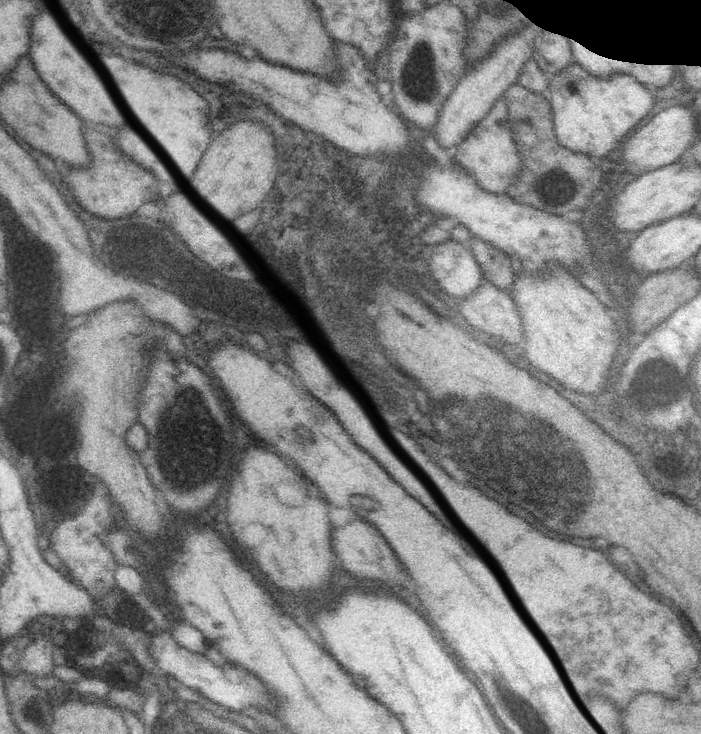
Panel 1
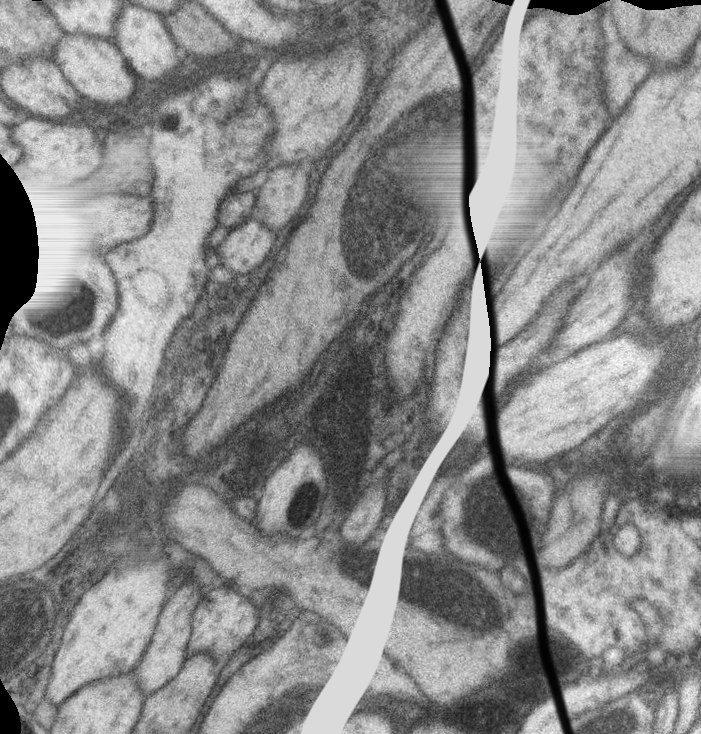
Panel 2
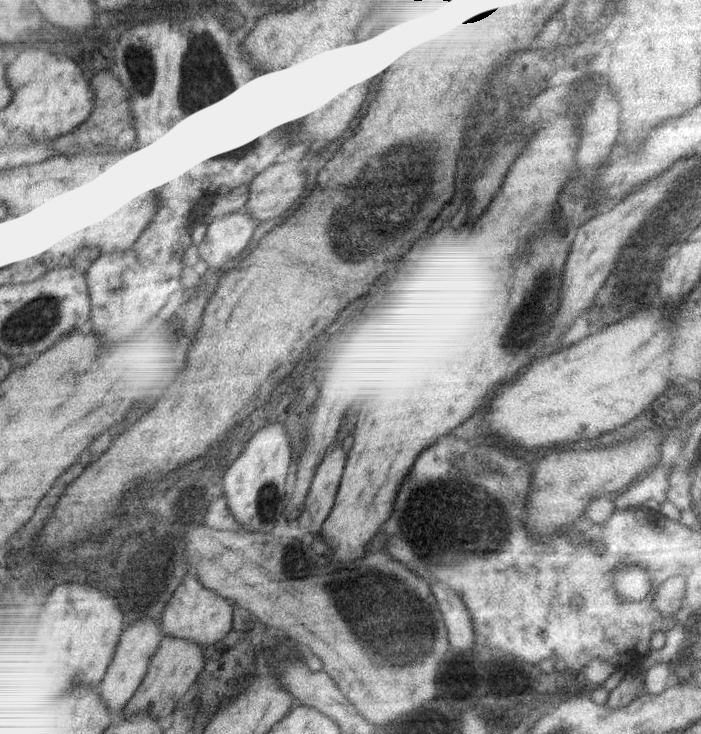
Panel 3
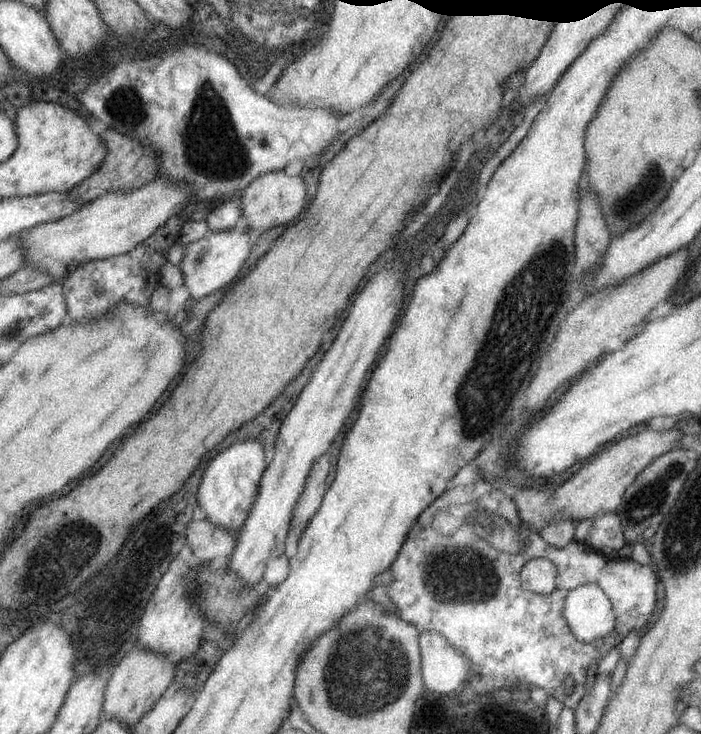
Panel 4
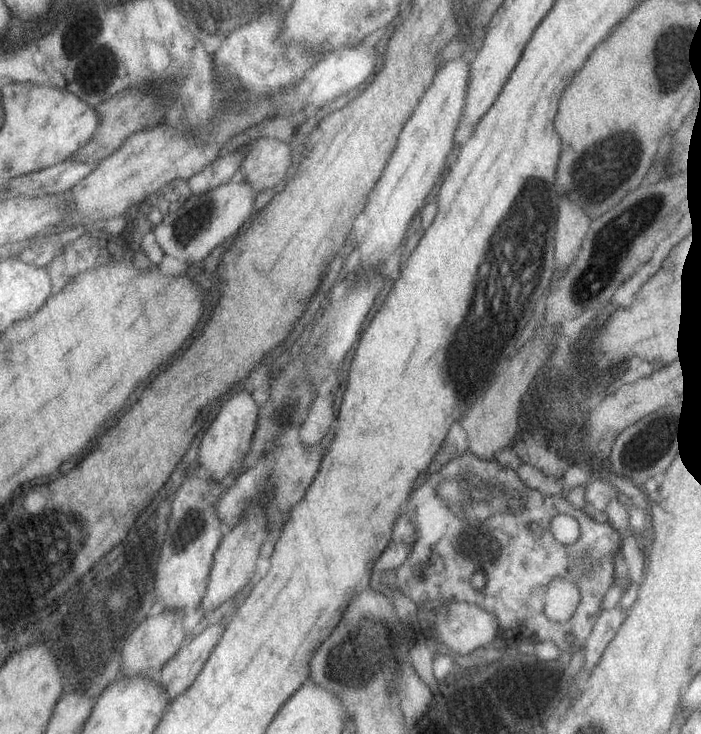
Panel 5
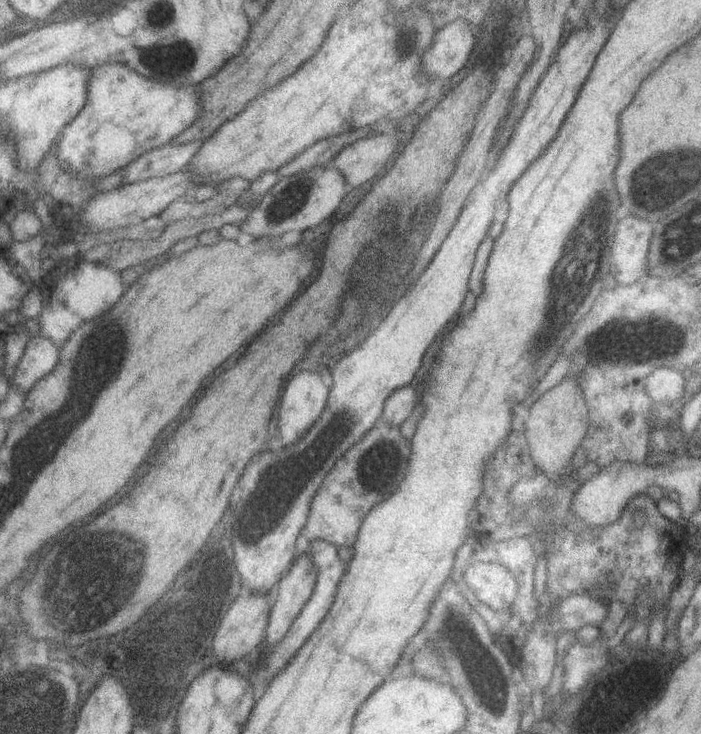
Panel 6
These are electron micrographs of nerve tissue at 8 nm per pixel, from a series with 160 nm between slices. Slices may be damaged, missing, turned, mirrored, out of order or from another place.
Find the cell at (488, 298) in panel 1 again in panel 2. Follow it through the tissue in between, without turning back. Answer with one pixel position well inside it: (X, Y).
(285, 188)

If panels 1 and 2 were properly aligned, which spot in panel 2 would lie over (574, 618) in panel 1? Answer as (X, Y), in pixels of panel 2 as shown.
(553, 94)

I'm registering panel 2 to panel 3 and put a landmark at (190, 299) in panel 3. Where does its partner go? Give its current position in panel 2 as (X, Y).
(228, 297)

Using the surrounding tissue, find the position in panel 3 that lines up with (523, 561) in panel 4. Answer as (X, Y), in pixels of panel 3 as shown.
(559, 519)

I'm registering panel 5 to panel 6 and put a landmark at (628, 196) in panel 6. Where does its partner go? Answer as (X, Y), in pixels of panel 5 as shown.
(559, 204)

